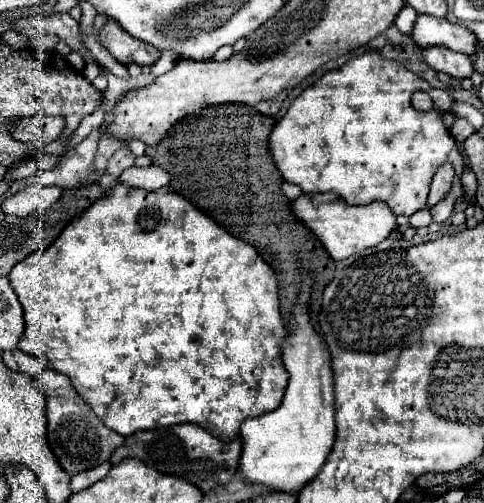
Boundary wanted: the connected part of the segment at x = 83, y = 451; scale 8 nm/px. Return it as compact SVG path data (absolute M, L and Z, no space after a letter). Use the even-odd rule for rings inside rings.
M46 367L38 379L34 379L36 387L42 395L46 395L48 403L48 423L46 423L46 439L56 455L60 467L72 477L80 471L92 469L110 459L112 451L124 443L124 437L112 429L108 429L94 411L90 411L88 403L72 389L70 379L62 373Z

